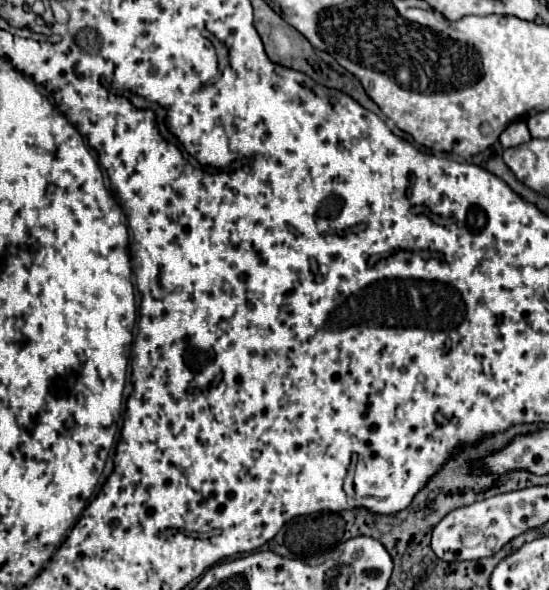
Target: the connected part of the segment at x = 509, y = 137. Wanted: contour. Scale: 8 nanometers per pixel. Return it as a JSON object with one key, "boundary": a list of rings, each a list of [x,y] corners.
{"boundary":[[[517,120],[517,122],[509,124],[509,126],[501,132],[499,140],[501,140],[501,144],[503,144],[505,148],[511,148],[511,146],[519,146],[519,144],[529,142],[529,140],[531,140],[531,134],[529,134],[529,128],[527,128],[525,120]]]}

